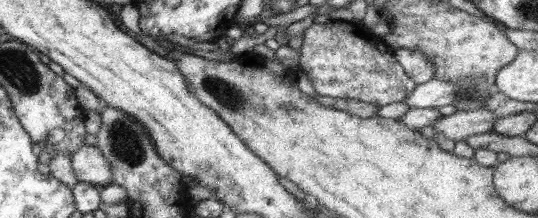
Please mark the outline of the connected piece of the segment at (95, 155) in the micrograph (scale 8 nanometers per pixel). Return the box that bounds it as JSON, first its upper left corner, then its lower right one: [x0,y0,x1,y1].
[71,145,113,187]

